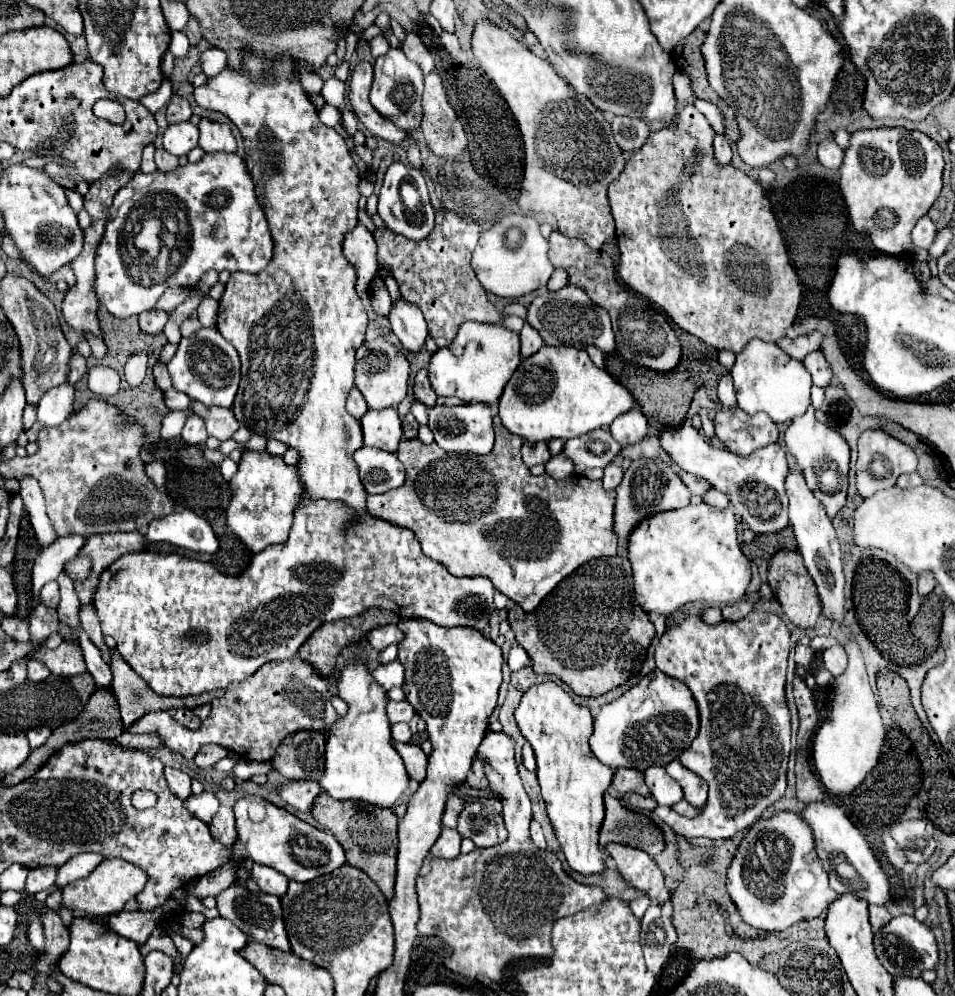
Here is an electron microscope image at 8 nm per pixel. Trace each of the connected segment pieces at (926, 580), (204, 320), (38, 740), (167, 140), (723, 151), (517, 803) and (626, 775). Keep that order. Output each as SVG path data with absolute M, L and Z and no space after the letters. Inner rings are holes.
M926 574L926 576L918 578L918 594L920 594L920 598L926 598L934 590L936 590L936 582L932 580L932 574L930 576Z
M204 298L198 306L198 320L202 326L216 326L218 316L218 302L214 298Z
M40 726L40 728L32 728L30 732L26 732L28 736L28 742L30 742L30 748L38 748L40 744L44 744L48 740L48 736L52 734L50 728L46 726Z
M190 122L170 124L164 132L164 150L174 156L186 156L198 146L198 128Z
M714 136L714 156L720 166L726 166L732 162L732 148L726 136Z
M488 730L478 748L476 758L490 768L490 772L486 772L486 778L490 780L490 790L502 802L502 816L506 822L506 830L510 834L508 834L508 840L500 846L476 848L470 854L456 856L454 860L432 858L430 874L418 876L418 882L416 882L418 902L420 902L418 934L430 934L430 938L440 938L444 944L450 946L452 954L446 956L442 962L448 970L462 974L466 978L488 976L490 980L500 980L502 970L508 962L526 958L526 956L548 958L552 954L550 932L558 918L572 916L586 908L596 908L608 896L596 886L582 886L576 880L572 880L562 870L560 860L552 852L538 850L536 844L532 844L530 830L528 830L532 820L530 798L524 792L524 786L514 762L514 740L504 732Z
M618 768L616 776L612 780L612 790L618 796L622 796L626 792L636 792L636 794L642 794L642 796L650 796L650 790L646 788L642 772L634 770L634 768Z

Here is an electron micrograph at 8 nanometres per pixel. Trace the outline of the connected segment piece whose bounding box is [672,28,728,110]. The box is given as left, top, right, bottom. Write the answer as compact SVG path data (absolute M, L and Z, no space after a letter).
M694 30L686 40L682 40L674 52L672 52L672 58L674 58L674 64L678 66L678 70L686 72L690 76L690 82L692 82L692 90L698 98L706 98L710 100L712 104L716 104L720 110L728 108L726 104L722 104L718 100L718 96L714 94L714 90L710 88L708 80L706 80L706 70L704 70L704 60L702 60L702 52L700 52L700 46L704 42L706 34L702 30Z

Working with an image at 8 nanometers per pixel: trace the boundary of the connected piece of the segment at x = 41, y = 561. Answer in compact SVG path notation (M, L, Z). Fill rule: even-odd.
M64 536L54 542L54 546L46 548L46 552L40 552L34 560L32 568L32 600L40 600L40 590L46 582L56 580L62 572L64 564L70 562L78 550L84 546L82 536Z

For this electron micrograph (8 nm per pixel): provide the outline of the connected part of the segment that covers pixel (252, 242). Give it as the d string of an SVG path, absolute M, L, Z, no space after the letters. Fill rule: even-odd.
M222 152L206 154L200 162L178 166L172 172L158 172L158 170L152 174L138 172L134 180L114 196L114 204L108 210L106 232L96 252L96 294L110 314L114 314L116 318L130 318L144 310L152 310L156 300L164 294L166 288L172 286L194 288L202 278L202 274L208 270L256 274L262 272L272 258L274 258L274 240L270 236L264 210L258 204L254 182L246 170L246 162L238 154L222 154ZM174 208L180 208L180 216L184 216L188 222L186 258L176 272L174 272L174 244L166 242L168 238L174 236L170 232L162 232L166 230L164 226L166 222L170 220L174 222ZM142 234L152 234L158 240L158 244L152 244L154 248L142 248L146 244L138 242L136 246L136 238L140 238Z

